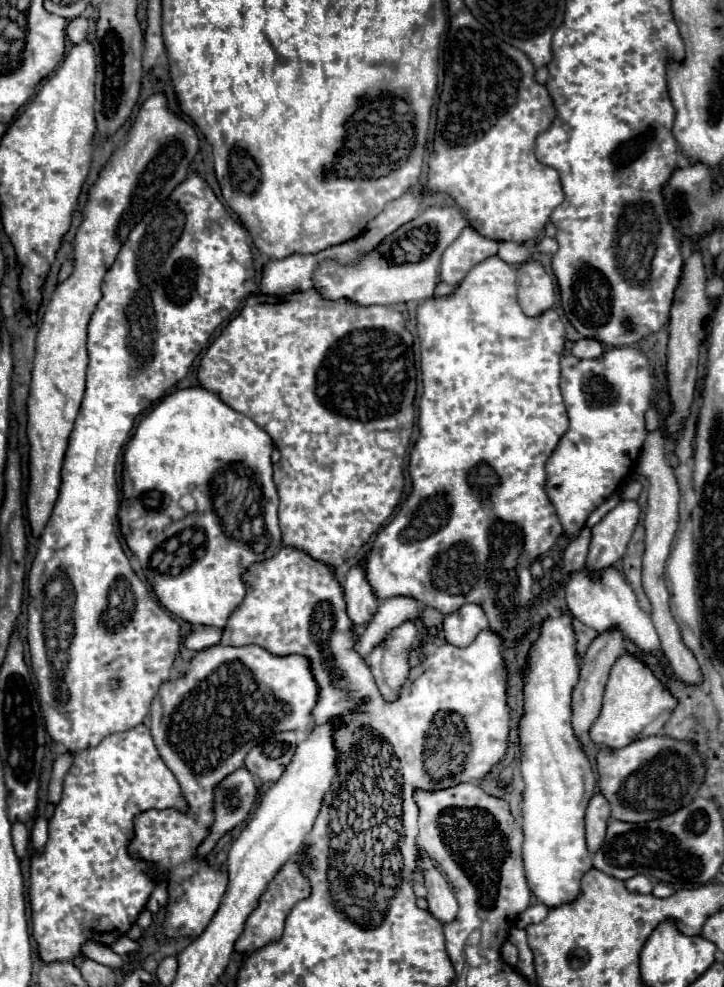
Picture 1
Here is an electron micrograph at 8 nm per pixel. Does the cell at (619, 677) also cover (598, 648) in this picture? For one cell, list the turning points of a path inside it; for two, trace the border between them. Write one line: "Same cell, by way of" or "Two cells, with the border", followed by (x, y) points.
Two cells, with the border (587, 736), (589, 729), (592, 729), (593, 723), (595, 723), (599, 716), (605, 685), (613, 663), (624, 652)

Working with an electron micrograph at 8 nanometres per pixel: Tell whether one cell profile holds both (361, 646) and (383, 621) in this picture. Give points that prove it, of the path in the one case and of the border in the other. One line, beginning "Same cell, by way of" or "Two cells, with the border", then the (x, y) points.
Same cell, by way of (373, 634)

